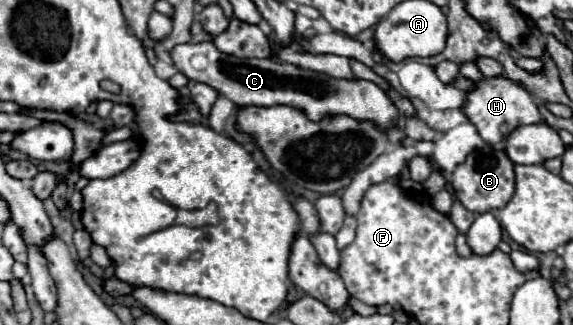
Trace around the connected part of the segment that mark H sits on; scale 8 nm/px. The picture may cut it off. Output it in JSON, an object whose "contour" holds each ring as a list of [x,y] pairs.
{"contour":[[[507,77],[479,81],[477,89],[469,91],[467,103],[463,105],[463,113],[469,117],[469,121],[473,121],[479,135],[491,145],[505,141],[507,135],[521,125],[531,125],[531,123],[541,121],[541,115],[537,111],[533,97],[521,85],[509,81]]]}

